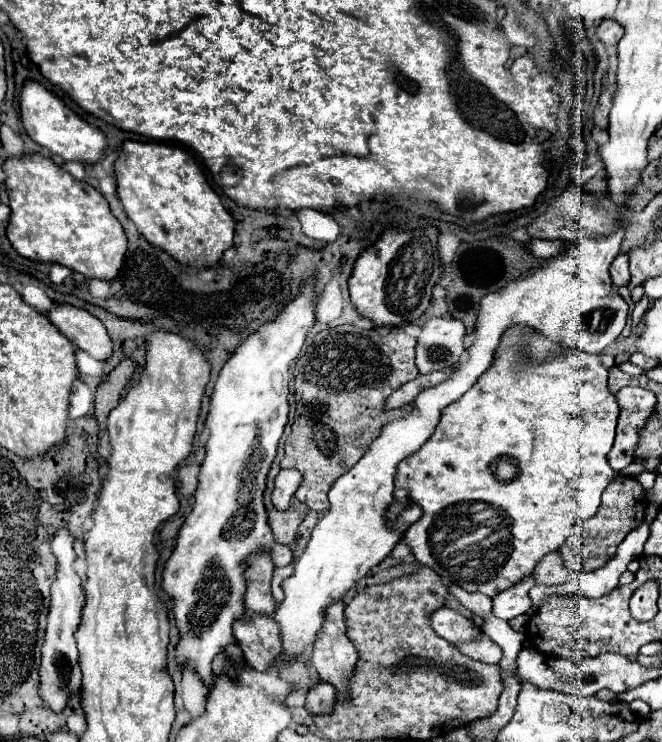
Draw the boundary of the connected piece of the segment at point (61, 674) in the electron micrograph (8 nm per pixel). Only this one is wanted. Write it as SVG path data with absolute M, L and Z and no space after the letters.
M57 530L51 548L57 556L59 568L55 582L51 586L51 604L49 604L49 616L47 616L47 630L45 630L45 642L41 646L41 668L39 668L39 696L53 712L63 712L69 704L69 690L79 692L81 690L81 672L79 672L79 652L75 642L75 632L79 628L79 612L85 604L85 594L81 588L81 578L73 568L73 562L77 558L77 552L73 548L73 538L67 530Z

